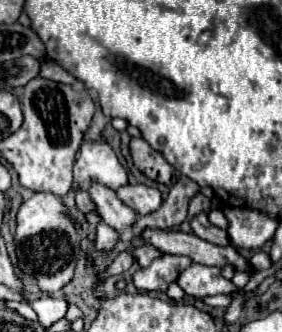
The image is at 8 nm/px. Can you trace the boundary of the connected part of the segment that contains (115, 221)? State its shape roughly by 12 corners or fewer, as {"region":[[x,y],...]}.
{"region":[[94,183],[92,195],[104,223],[118,233],[136,223],[136,211],[114,191]]}

